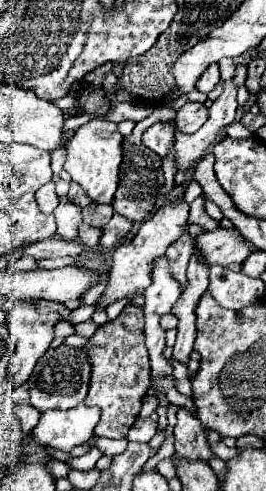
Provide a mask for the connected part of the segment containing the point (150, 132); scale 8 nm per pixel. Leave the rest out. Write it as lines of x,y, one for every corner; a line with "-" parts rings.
175,119
153,123
145,133
143,133
143,143
157,155
165,157
171,151
171,145
175,141

